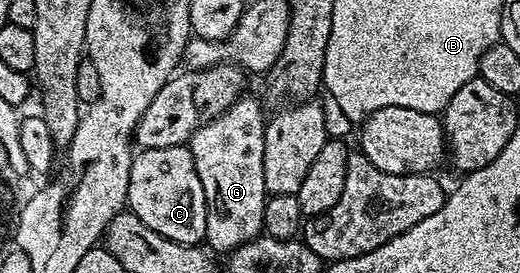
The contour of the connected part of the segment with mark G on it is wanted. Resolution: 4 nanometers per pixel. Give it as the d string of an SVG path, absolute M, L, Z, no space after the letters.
M241 97L225 113L191 134L191 156L205 189L205 243L212 252L230 253L261 235L268 201L265 189L265 114L255 99Z

